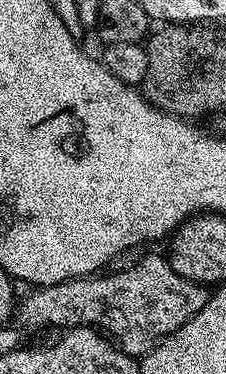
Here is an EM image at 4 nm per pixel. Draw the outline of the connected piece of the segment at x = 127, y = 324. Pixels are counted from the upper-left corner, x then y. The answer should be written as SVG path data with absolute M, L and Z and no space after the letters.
M165 255L150 256L143 268L130 268L127 272L118 272L115 276L107 274L95 274L81 280L65 280L59 284L48 284L35 287L26 297L21 297L16 308L16 320L19 320L26 328L58 328L57 330L69 330L72 328L85 328L93 326L108 334L127 355L141 358L158 344L166 336L174 335L174 332L184 322L188 322L206 304L208 295L203 285L192 282L176 270L172 270L169 259Z

